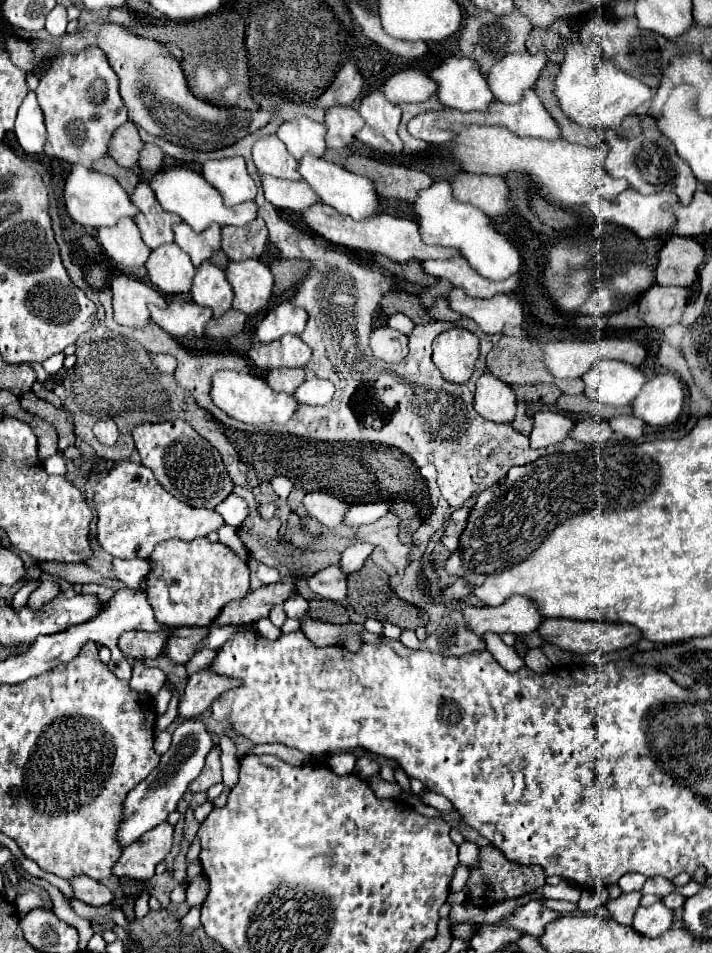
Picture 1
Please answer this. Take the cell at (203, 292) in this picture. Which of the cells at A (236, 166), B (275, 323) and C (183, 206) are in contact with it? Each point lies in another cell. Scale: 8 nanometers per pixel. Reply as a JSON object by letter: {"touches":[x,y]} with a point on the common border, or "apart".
{"A":"apart","B":"apart","C":"apart"}

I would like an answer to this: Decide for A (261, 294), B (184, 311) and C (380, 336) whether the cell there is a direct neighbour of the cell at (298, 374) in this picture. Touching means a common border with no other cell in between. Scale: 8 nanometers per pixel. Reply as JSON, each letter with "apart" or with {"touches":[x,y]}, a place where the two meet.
{"A":"apart","B":"apart","C":"apart"}

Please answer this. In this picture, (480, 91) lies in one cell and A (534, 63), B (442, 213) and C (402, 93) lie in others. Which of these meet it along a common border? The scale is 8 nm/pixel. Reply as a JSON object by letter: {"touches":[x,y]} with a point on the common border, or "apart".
{"A":{"touches":[488,86]},"B":"apart","C":{"touches":[433,80]}}

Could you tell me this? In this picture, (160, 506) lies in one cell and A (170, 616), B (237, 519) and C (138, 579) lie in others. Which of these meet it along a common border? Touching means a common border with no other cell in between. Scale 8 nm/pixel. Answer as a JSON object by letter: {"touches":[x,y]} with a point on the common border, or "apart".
{"A":{"touches":[174,538]},"B":{"touches":[221,514]},"C":{"touches":[131,558]}}

